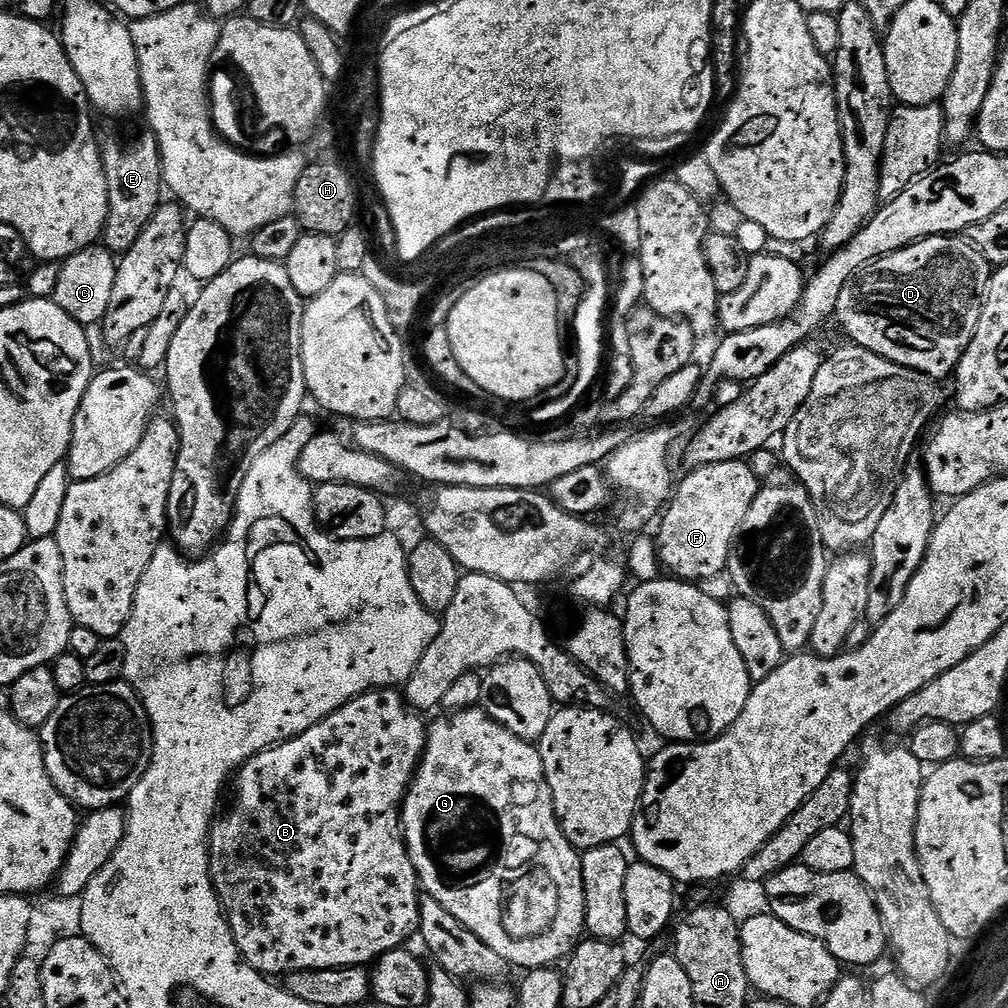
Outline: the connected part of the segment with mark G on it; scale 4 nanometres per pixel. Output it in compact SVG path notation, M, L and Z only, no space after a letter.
M475 706L444 714L441 720L427 725L424 738L424 756L416 765L416 774L408 786L408 793L404 796L402 809L402 823L404 825L404 841L408 847L410 858L414 862L414 870L420 879L421 889L427 895L433 896L466 930L470 930L494 954L502 954L506 962L513 969L527 970L529 968L550 968L559 965L561 961L572 955L573 948L580 943L585 935L584 919L586 918L586 898L584 897L584 883L582 882L581 853L568 841L554 810L554 798L546 778L546 770L542 766L540 749L533 741L518 738L518 734L510 734L506 726L494 722L490 714Z

